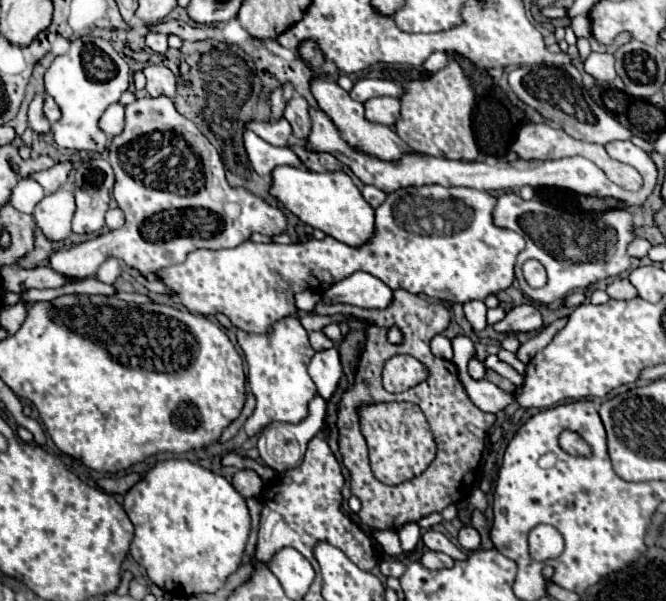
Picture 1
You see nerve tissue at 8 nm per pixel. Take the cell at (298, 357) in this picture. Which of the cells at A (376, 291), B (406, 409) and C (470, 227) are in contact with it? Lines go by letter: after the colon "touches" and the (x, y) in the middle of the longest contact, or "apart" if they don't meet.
A: apart
B: apart
C: touches (266, 331)

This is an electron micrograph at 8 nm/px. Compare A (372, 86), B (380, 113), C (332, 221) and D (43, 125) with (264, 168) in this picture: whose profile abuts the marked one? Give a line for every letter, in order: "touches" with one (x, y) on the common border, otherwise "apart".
A: apart
B: apart
C: touches (288, 165)
D: apart

